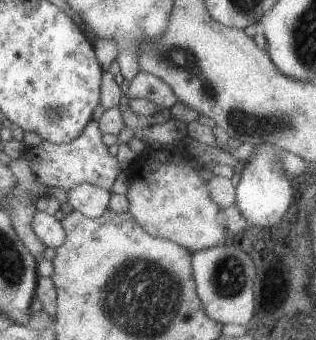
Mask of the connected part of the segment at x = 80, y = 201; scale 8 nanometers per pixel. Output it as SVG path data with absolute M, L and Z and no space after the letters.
M88 183L75 184L65 194L72 211L78 211L91 219L107 209L111 197L111 192Z

